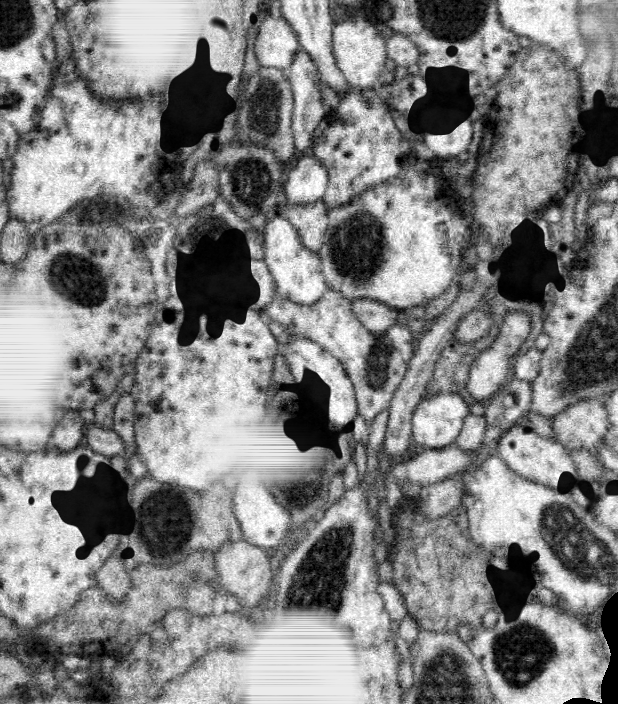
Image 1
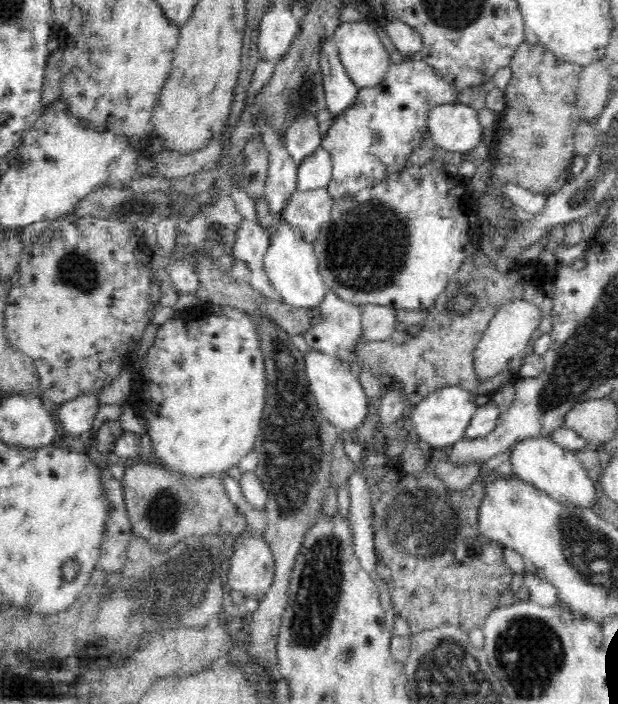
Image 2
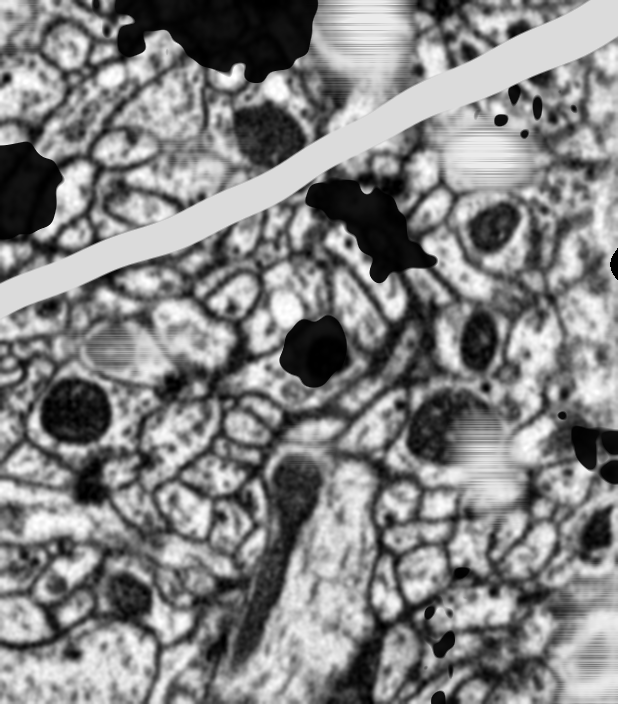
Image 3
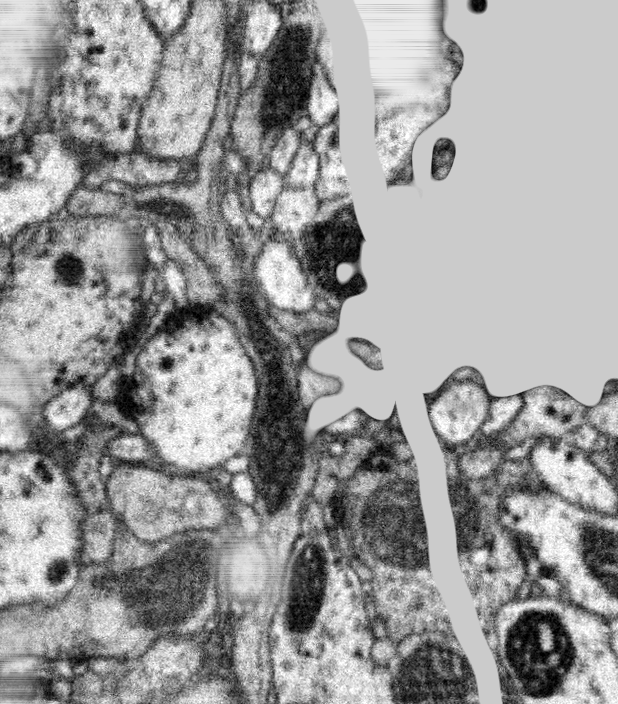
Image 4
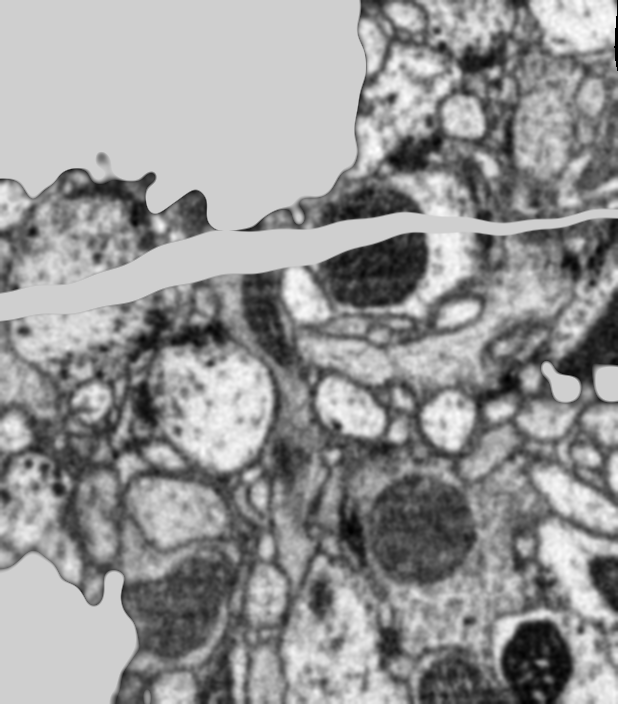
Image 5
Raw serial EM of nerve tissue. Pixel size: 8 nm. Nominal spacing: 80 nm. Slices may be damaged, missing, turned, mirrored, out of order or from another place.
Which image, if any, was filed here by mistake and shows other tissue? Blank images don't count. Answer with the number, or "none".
3

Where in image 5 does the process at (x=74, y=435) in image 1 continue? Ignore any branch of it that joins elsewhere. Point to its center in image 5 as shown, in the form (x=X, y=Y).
(x=91, y=404)

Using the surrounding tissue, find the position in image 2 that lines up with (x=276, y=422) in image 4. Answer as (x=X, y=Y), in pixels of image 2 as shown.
(x=287, y=419)

